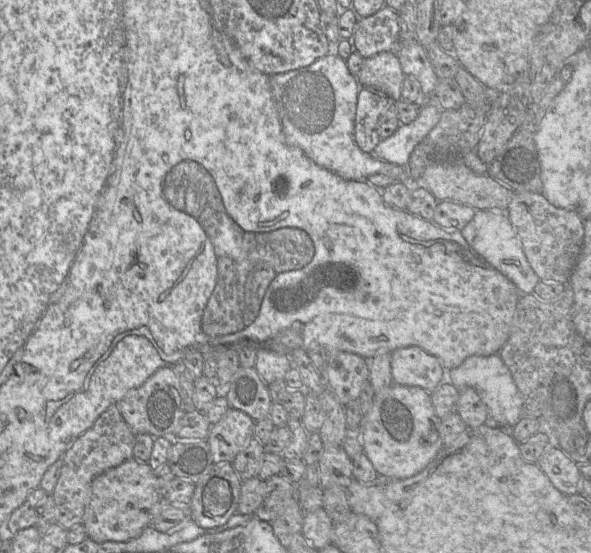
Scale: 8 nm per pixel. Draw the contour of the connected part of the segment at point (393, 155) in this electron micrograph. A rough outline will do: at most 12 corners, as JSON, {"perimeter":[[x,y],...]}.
{"perimeter":[[424,97],[418,117],[402,124],[369,153],[407,166],[443,109]]}

